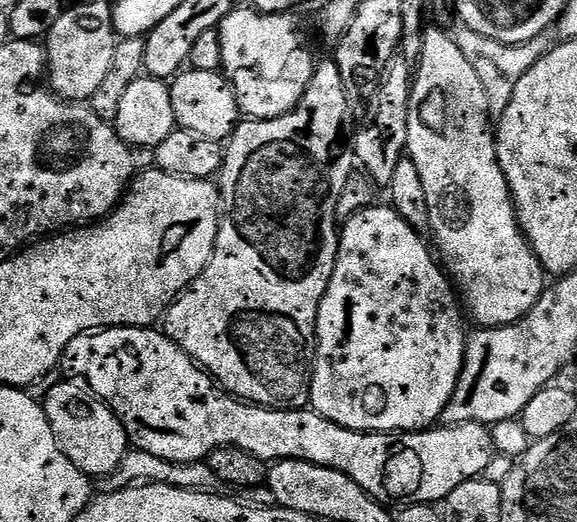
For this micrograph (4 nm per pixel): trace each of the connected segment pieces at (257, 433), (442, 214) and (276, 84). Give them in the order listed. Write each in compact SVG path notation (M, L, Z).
M155 327L146 328L106 328L97 330L91 334L76 336L66 346L66 350L62 354L59 367L65 368L68 372L73 372L73 377L79 378L96 396L100 397L113 413L121 420L122 426L128 435L131 447L133 449L145 452L146 454L154 454L154 458L166 458L170 462L182 462L189 464L195 460L207 461L208 455L219 448L237 447L246 450L250 454L257 456L259 460L265 462L275 462L278 460L305 460L311 464L318 466L326 466L338 470L342 474L346 474L350 478L354 478L354 482L358 482L358 486L362 486L362 490L366 490L366 494L370 494L374 499L387 502L392 506L403 506L406 504L431 504L443 502L444 499L451 494L458 486L462 486L462 482L474 480L482 477L483 471L489 465L492 456L492 434L485 425L482 424L461 424L459 426L433 426L427 430L419 432L355 432L349 428L338 426L334 422L330 422L324 416L319 416L314 410L285 410L282 408L260 408L256 404L250 404L225 392L196 361L191 360L189 356L179 348L176 343L168 337L163 331L157 330Z
M432 26L424 33L418 67L415 69L412 81L412 97L410 98L410 110L408 111L408 151L406 156L407 159L414 162L414 166L418 166L418 175L422 178L422 186L426 190L426 202L430 206L430 232L436 235L438 242L438 246L436 245L437 253L441 258L445 271L457 286L469 319L472 318L479 327L499 328L502 325L516 323L535 306L546 287L546 273L540 264L540 260L534 254L531 244L525 239L524 232L520 229L520 223L516 217L516 208L512 204L512 195L508 189L506 178L500 169L494 143L494 128L490 123L488 114L486 90L482 90L482 81L479 80L478 74L474 74L470 62L466 62L462 50L458 50L455 39L449 33L447 36L444 32L447 31L443 27Z
M240 6L233 7L232 12L228 17L221 22L218 29L220 34L220 41L222 42L222 72L226 77L232 89L236 91L236 101L239 102L241 109L248 108L253 117L258 120L273 120L275 116L285 116L291 112L293 108L299 104L301 98L304 97L304 92L308 89L308 84L312 80L312 76L316 73L316 66L318 63L317 57L312 57L312 52L308 48L304 48L304 36L300 33L300 24L294 18L295 15L287 12L278 13L276 15L268 15L256 10L255 7L248 6L248 8L240 8Z

